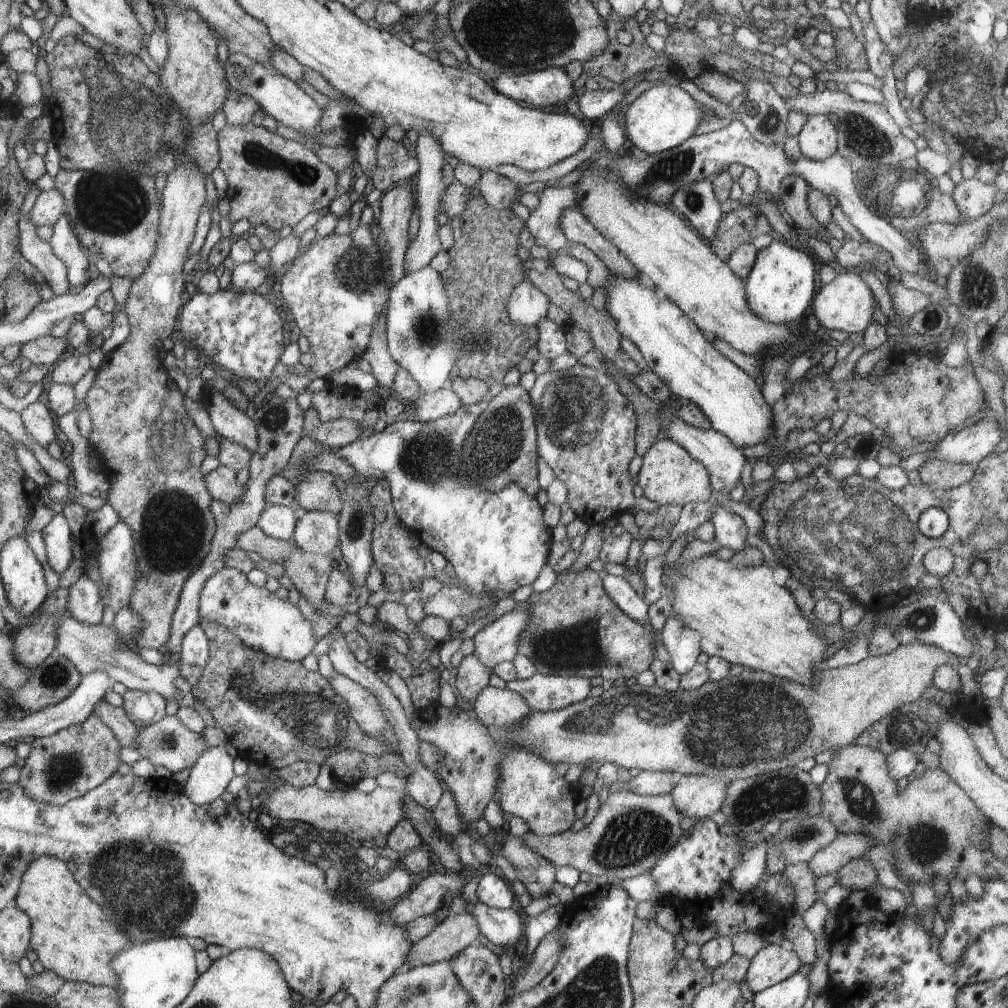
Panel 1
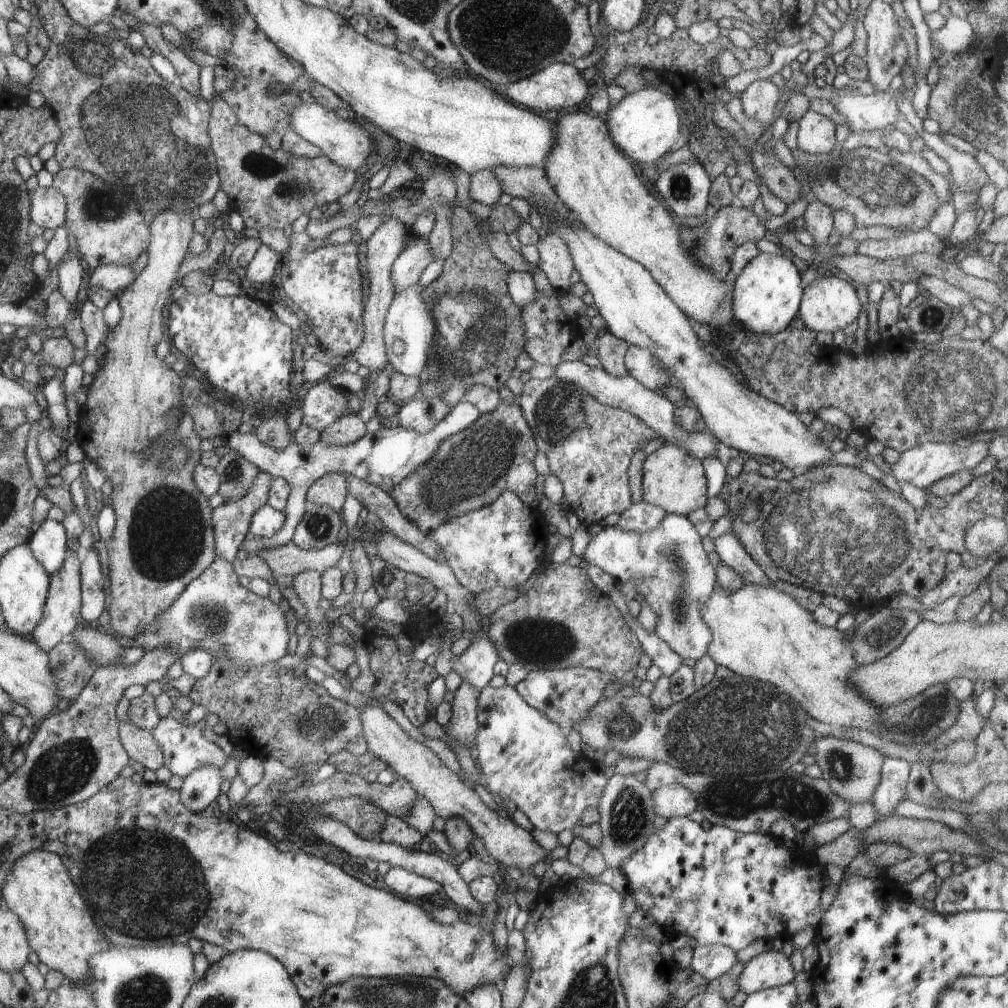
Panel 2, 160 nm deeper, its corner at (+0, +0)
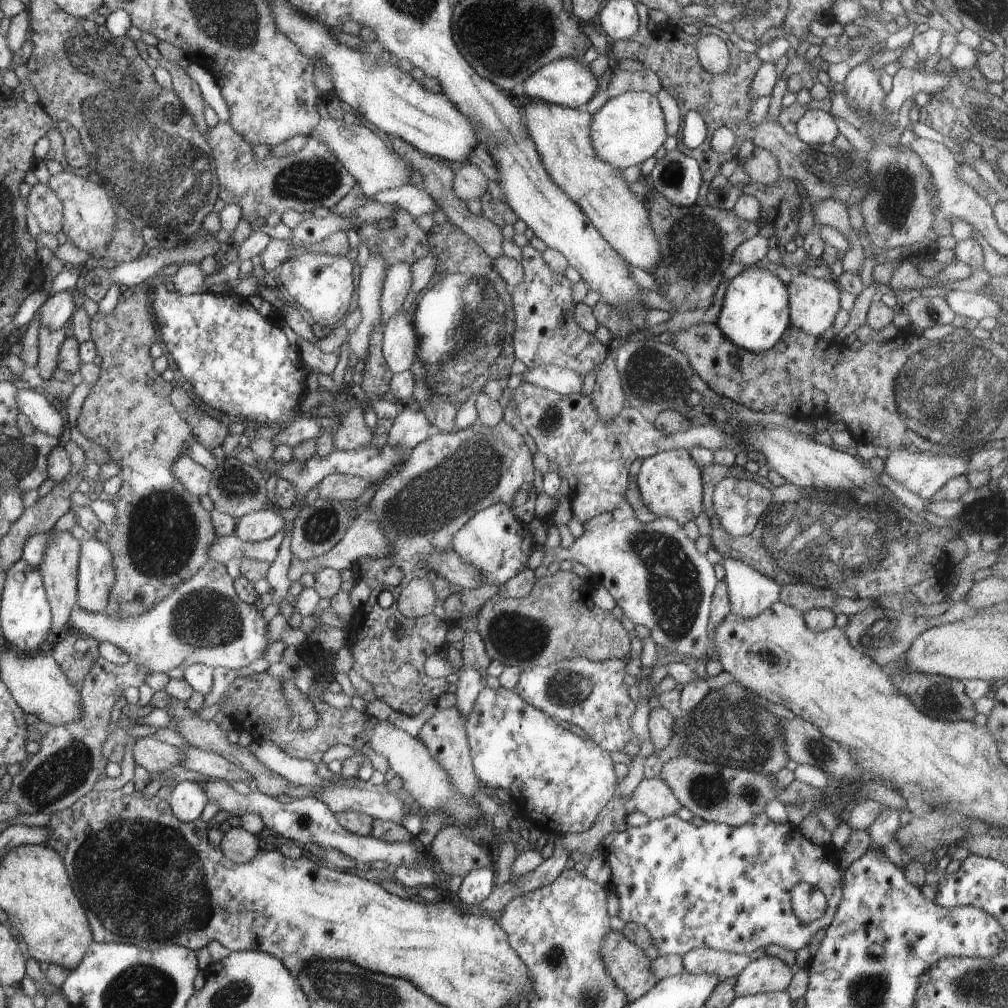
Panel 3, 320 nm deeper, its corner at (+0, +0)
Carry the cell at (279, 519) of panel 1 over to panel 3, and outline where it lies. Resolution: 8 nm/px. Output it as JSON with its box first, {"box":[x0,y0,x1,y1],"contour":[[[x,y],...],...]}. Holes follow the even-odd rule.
{"box":[233,509,286,543],"contour":[[[264,509],[240,517],[236,521],[233,535],[247,543],[259,543],[282,531],[284,524],[286,522],[281,515],[270,509]]]}

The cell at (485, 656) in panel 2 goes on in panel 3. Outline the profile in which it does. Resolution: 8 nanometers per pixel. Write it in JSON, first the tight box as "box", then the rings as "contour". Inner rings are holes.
{"box":[453,663,485,718],"contour":[[[465,663],[459,670],[454,672],[460,675],[457,681],[456,692],[454,696],[456,703],[453,707],[465,718],[469,717],[477,694],[484,688],[485,682],[481,673],[474,668],[466,667]]]}

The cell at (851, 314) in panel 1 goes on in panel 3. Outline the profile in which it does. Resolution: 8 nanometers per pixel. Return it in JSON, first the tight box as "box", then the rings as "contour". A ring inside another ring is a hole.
{"box":[787,271,841,336],"contour":[[[794,271],[793,279],[787,286],[790,292],[790,324],[792,326],[814,336],[822,335],[825,330],[833,326],[835,316],[841,309],[840,292],[834,277],[820,279]]]}

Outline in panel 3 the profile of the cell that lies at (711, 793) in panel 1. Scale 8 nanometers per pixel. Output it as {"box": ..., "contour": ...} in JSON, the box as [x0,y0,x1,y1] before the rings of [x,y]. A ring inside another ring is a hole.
{"box":[632,778,682,820],"contour":[[[644,778],[636,787],[632,807],[646,814],[649,820],[674,815],[682,807],[672,789],[660,778]]]}

